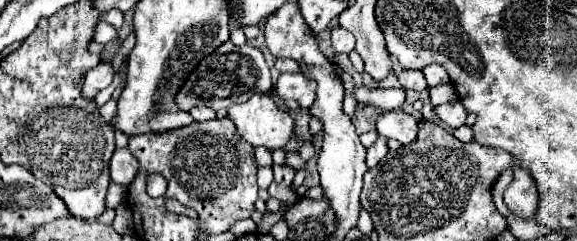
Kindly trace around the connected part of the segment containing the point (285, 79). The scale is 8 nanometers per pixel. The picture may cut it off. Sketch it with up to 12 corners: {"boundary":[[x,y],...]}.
{"boundary":[[281,74],[275,90],[301,108],[315,100],[317,82],[297,74]]}

